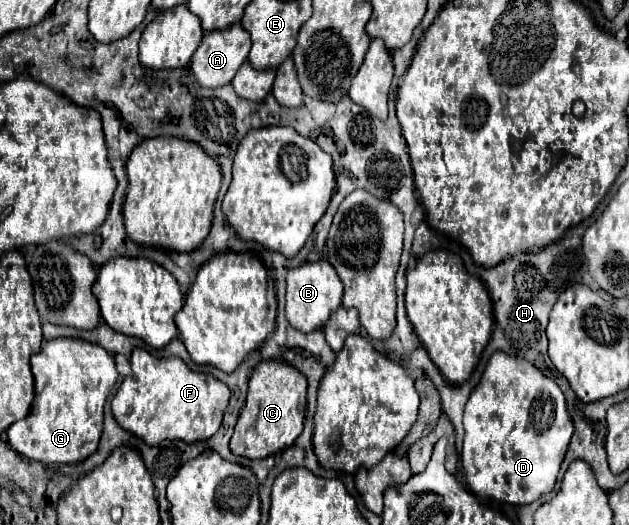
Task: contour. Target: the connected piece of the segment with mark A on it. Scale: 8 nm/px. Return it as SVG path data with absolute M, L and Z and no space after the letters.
M234 24L232 28L226 28L226 30L206 32L204 44L200 44L200 48L196 50L196 56L192 58L192 64L190 64L190 70L194 72L196 82L204 88L218 88L218 86L230 84L234 74L238 72L238 68L248 60L250 44L252 44L250 34L240 24Z

